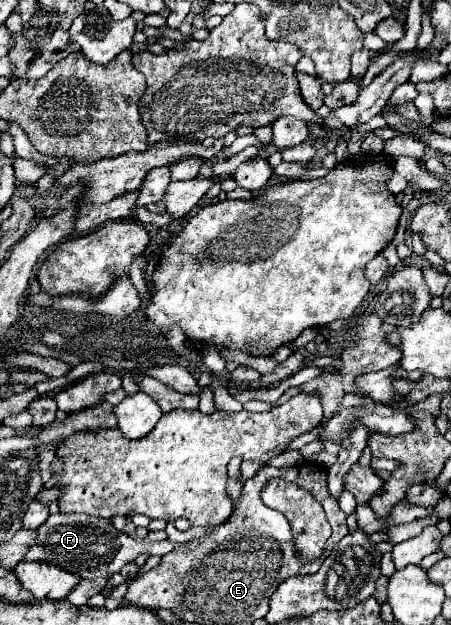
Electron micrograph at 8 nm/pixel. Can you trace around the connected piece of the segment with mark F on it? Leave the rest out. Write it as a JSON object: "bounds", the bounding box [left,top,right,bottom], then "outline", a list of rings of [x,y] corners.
{"bounds":[25,513,177,579],"outline":[[[57,513],[57,515],[51,515],[37,529],[37,541],[35,545],[29,547],[25,561],[45,561],[71,571],[81,579],[99,579],[99,577],[109,577],[113,573],[119,573],[125,563],[135,561],[135,557],[141,553],[163,557],[173,549],[177,549],[177,543],[171,543],[169,539],[159,543],[137,541],[117,531],[111,525],[111,521],[105,521],[105,519],[89,517],[85,513]]]}

